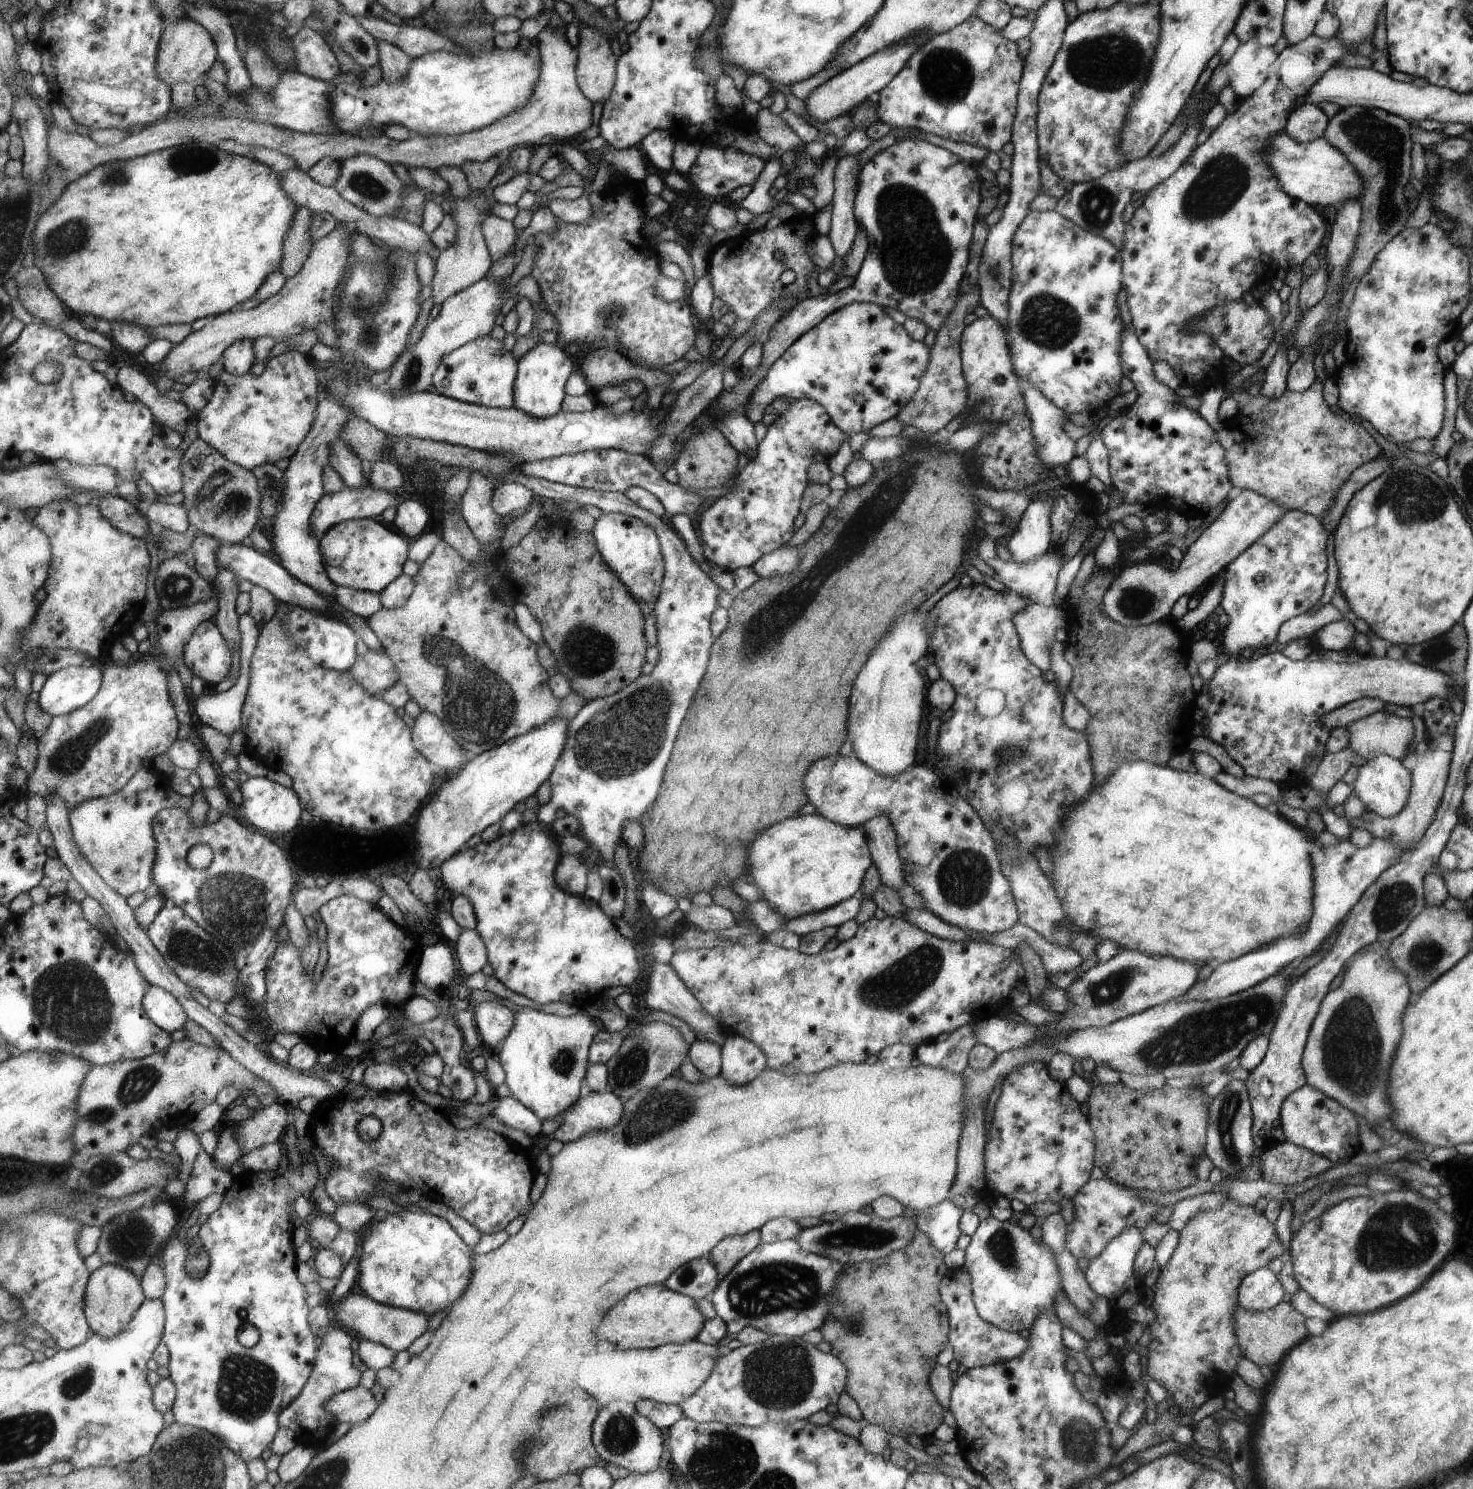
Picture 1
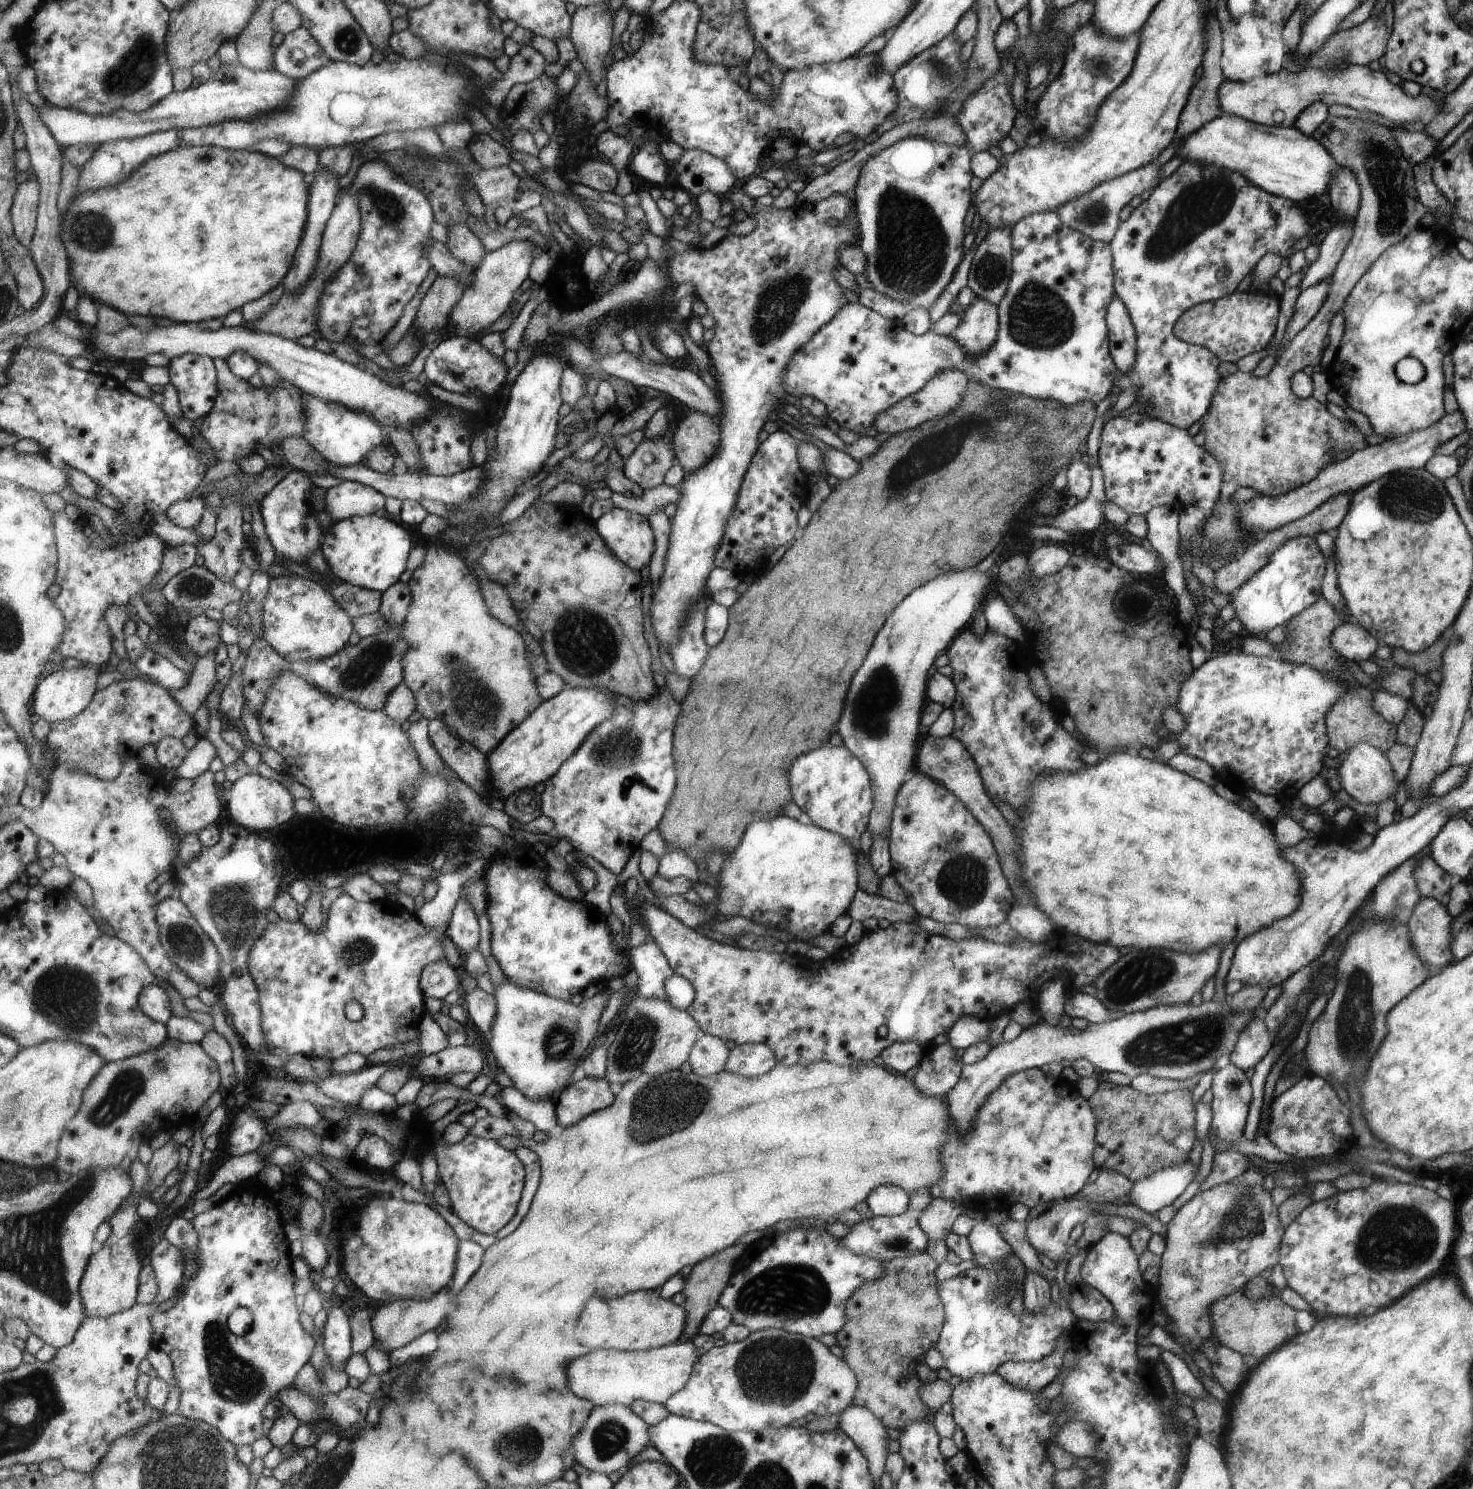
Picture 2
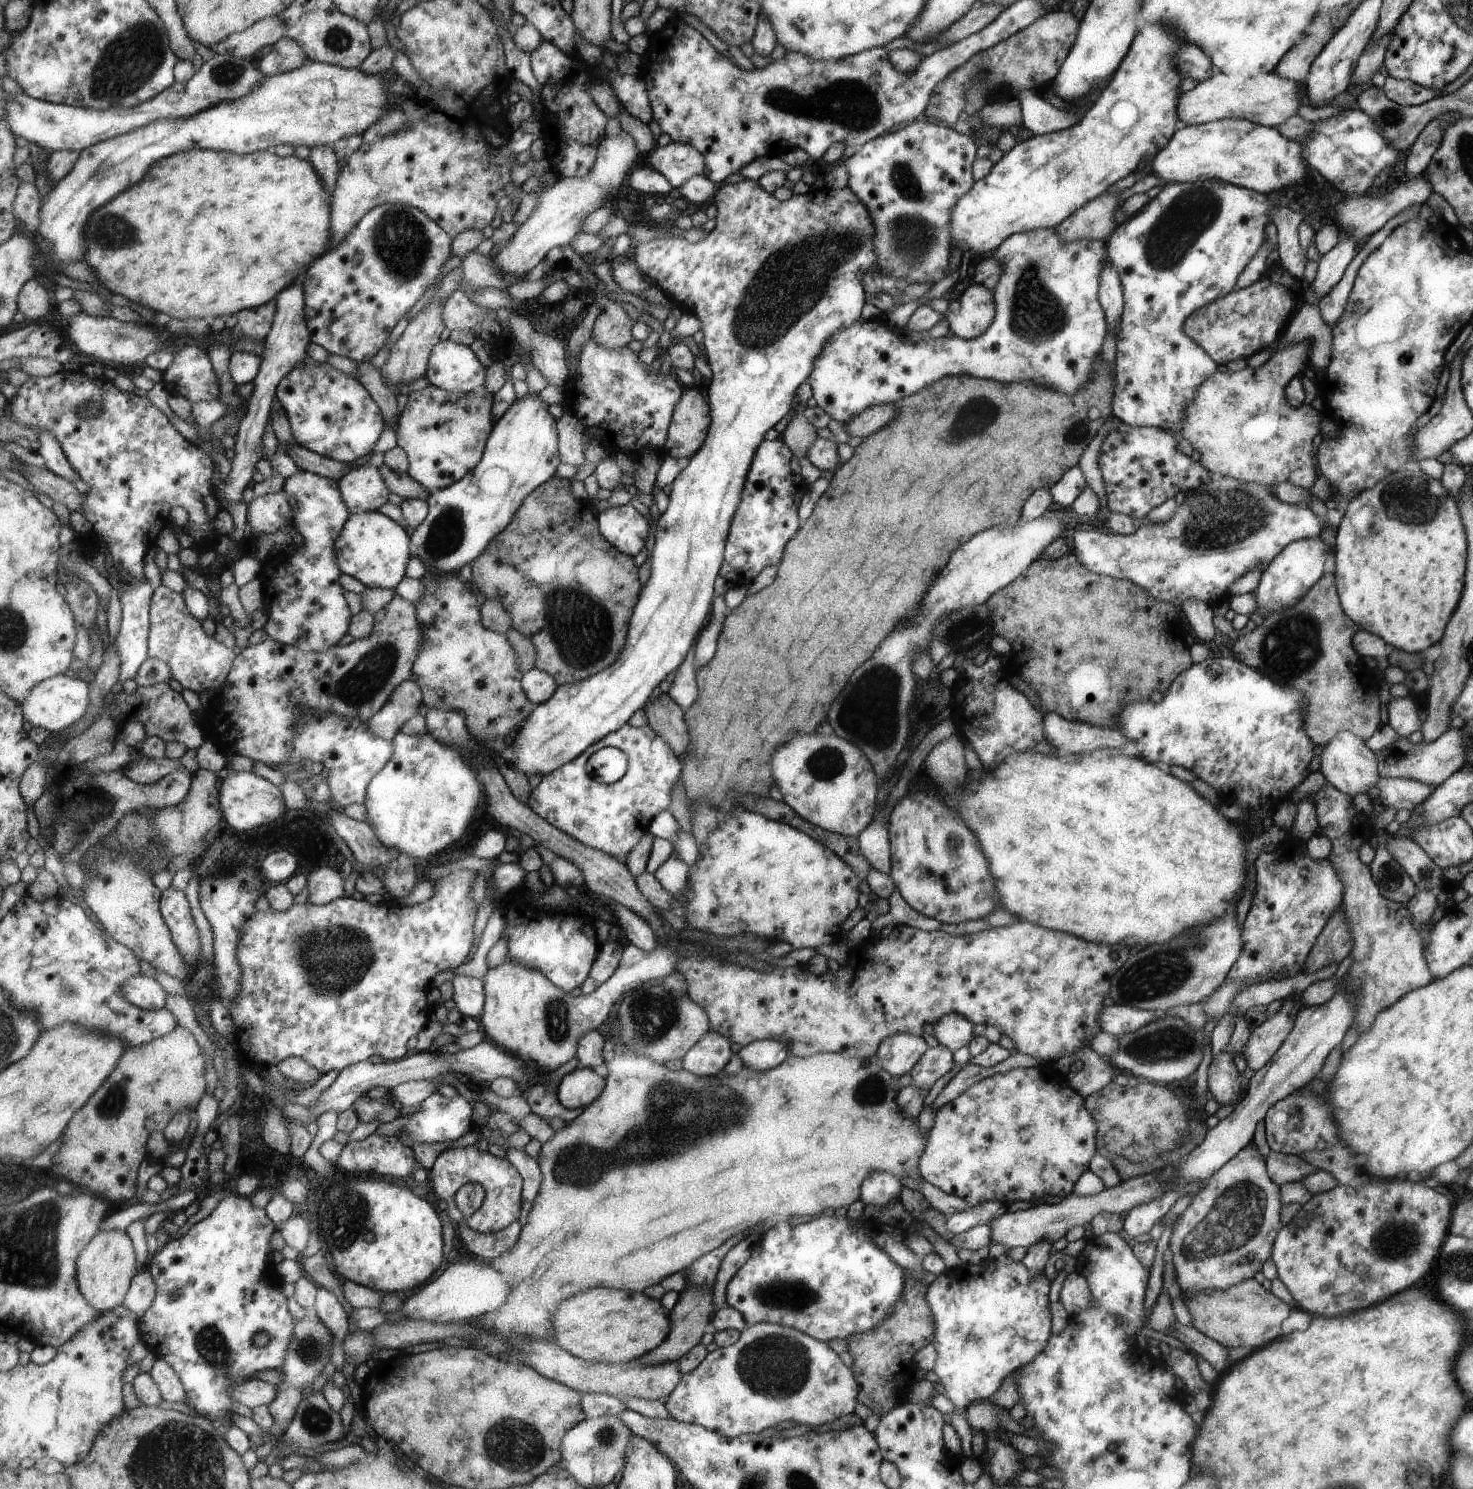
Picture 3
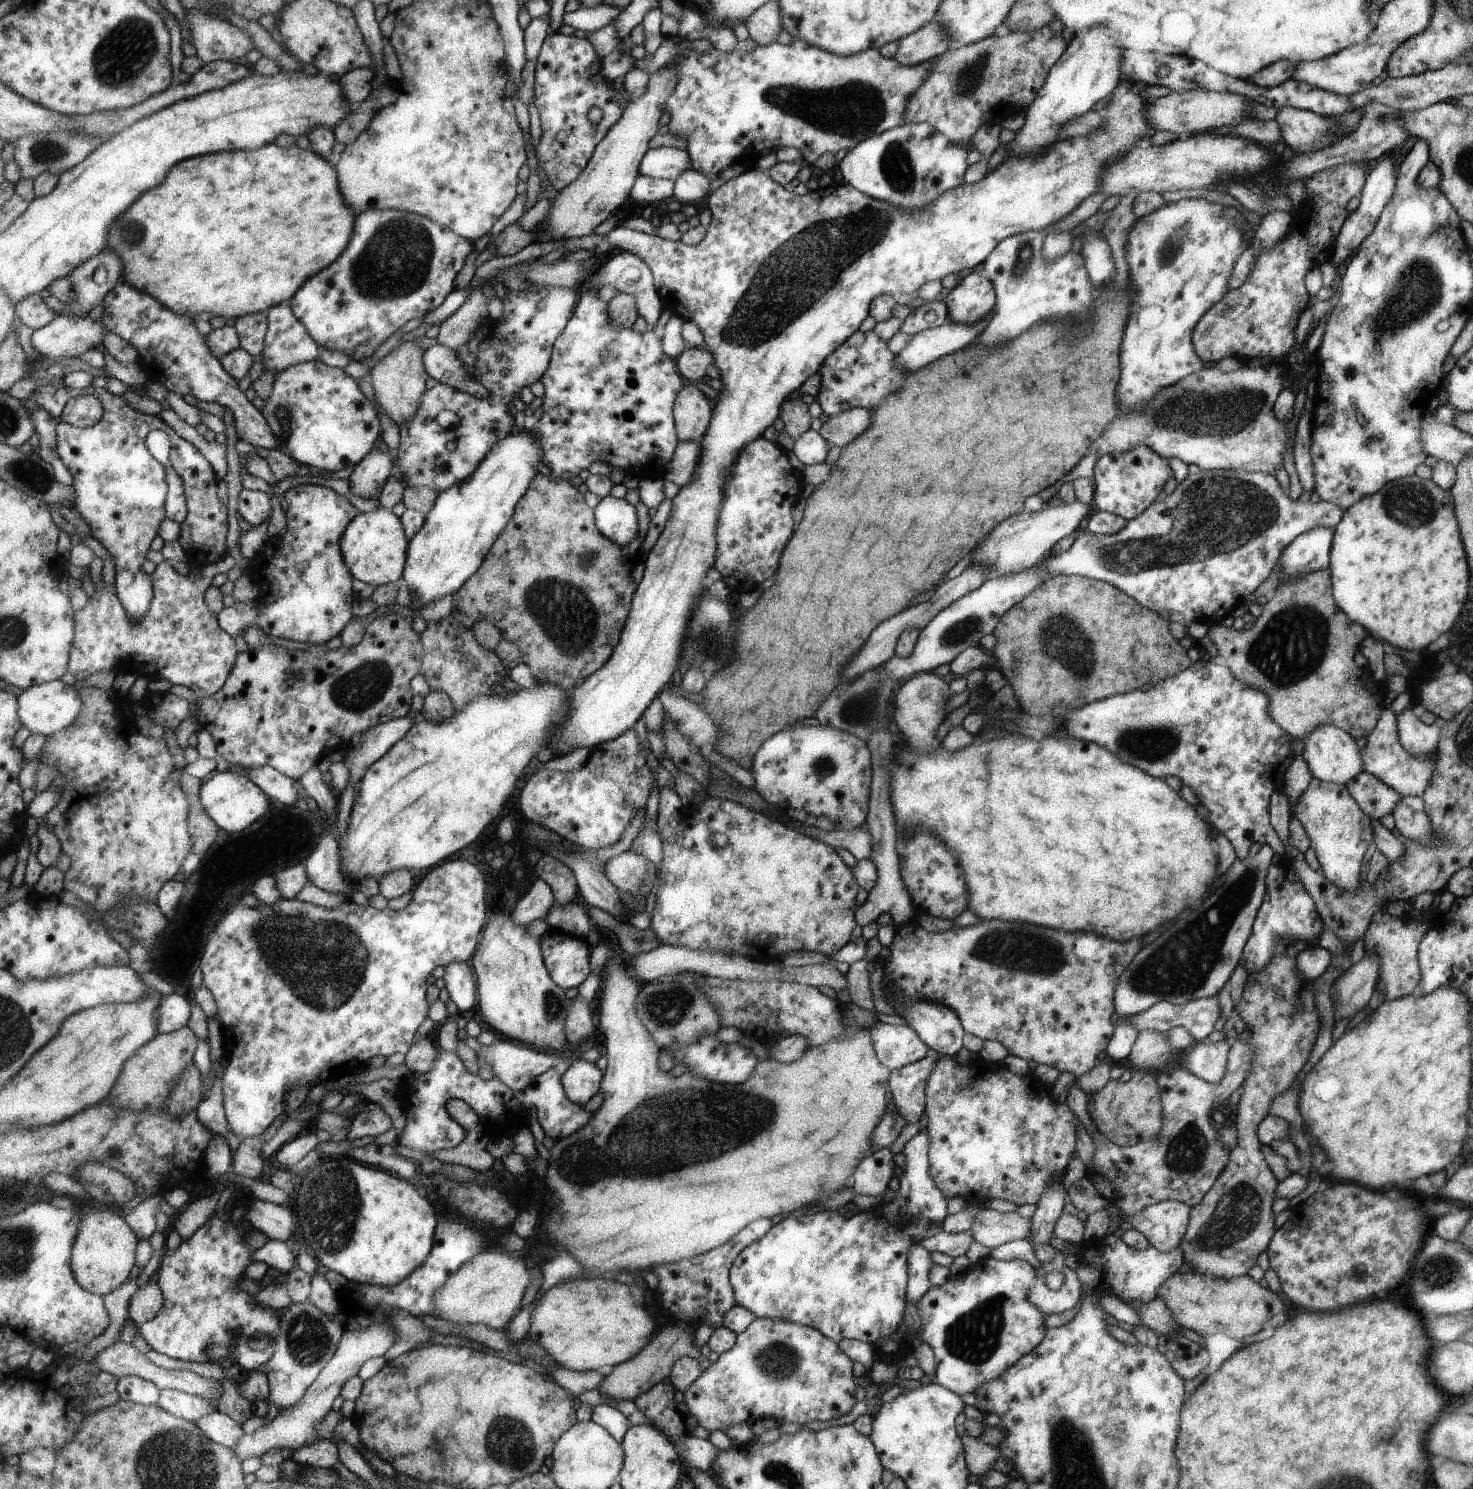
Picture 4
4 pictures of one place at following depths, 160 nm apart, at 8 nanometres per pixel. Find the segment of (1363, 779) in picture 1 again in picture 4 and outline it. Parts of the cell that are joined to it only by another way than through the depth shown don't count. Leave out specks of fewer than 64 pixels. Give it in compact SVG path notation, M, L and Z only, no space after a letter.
M1331 725L1315 727L1303 740L1303 760L1310 774L1326 783L1345 785L1352 782L1363 771L1360 749L1355 745L1353 737L1344 730Z

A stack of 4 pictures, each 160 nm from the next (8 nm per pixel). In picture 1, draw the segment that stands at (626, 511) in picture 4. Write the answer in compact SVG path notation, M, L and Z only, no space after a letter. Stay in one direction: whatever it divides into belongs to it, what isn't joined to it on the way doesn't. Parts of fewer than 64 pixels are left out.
M605 513L596 520L594 536L605 562L642 603L657 602L665 579L665 558L660 537L651 524L621 513Z

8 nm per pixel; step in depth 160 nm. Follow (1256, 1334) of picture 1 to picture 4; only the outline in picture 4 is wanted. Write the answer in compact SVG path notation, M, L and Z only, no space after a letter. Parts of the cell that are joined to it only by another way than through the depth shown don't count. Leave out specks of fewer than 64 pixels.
M1191 1270L1184 1274L1175 1272L1164 1280L1164 1283L1158 1288L1157 1294L1166 1308L1171 1311L1179 1326L1193 1330L1201 1337L1211 1336L1215 1333L1225 1333L1229 1338L1240 1341L1241 1338L1245 1338L1249 1334L1259 1332L1262 1329L1261 1324L1265 1320L1269 1320L1271 1316L1275 1316L1283 1310L1283 1302L1271 1290L1267 1290L1267 1286L1261 1288L1259 1282L1253 1282L1248 1275L1225 1280L1211 1275L1201 1275Z

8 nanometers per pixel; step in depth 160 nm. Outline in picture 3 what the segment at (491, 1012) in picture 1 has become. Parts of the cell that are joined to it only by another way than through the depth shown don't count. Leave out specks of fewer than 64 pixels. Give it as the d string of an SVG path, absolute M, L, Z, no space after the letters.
M457 975L452 981L453 1000L456 1009L465 1017L481 1020L486 1003L486 990L483 979Z

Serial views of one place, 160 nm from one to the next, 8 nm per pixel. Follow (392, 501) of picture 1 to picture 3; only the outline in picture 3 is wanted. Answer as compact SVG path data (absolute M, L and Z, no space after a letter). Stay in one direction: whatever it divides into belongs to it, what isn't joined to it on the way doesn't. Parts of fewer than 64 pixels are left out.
M375 464L351 471L339 481L339 488L351 514L377 511L389 500L390 488Z

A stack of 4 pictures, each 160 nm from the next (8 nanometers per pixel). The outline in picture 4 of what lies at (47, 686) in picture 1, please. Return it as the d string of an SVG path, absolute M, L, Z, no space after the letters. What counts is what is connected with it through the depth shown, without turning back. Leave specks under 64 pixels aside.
M60 679L47 681L24 690L18 697L18 703L20 706L18 713L24 726L31 733L42 734L46 737L72 725L84 707L80 691Z

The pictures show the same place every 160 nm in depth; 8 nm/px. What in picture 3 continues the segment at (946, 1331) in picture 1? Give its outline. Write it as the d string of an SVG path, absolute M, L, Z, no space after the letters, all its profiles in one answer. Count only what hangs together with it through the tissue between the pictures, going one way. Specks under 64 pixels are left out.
M909 1269L901 1270L903 1290L892 1314L871 1331L865 1331L861 1335L849 1335L848 1339L845 1339L851 1345L852 1350L849 1352L853 1360L853 1376L859 1385L857 1402L878 1417L905 1402L913 1384L910 1383L913 1381L913 1372L918 1369L913 1355L920 1348L931 1344L935 1335L936 1325L927 1299L928 1285L912 1275Z

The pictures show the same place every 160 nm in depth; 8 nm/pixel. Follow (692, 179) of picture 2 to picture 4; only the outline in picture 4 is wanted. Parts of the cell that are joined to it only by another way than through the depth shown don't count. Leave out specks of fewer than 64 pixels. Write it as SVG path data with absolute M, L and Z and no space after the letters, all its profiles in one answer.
M657 147L650 148L645 154L640 164L640 174L676 181L691 168L692 158L688 149Z

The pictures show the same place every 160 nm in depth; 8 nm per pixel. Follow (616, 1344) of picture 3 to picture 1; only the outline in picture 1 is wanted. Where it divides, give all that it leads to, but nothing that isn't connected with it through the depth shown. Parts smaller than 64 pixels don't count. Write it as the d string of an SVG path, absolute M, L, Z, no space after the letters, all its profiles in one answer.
M661 1284L645 1286L637 1292L631 1292L617 1304L617 1308L613 1308L613 1312L609 1312L601 1326L607 1328L611 1324L615 1328L615 1344L619 1346L619 1351L625 1351L625 1348L651 1349L696 1340L704 1328L704 1322L695 1299L673 1292Z

